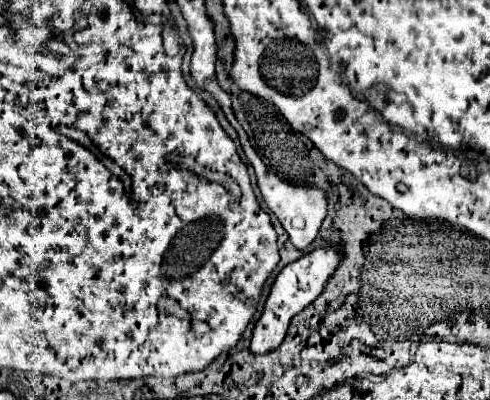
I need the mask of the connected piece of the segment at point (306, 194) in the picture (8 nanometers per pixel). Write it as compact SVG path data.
M219 87L219 103L221 103L221 107L223 107L223 111L225 111L229 123L231 123L231 125L235 127L235 131L239 133L241 147L243 147L243 151L245 151L249 163L251 163L253 169L255 169L257 187L259 187L259 191L261 191L265 203L267 203L269 209L277 215L277 219L281 221L283 229L289 233L291 243L293 243L297 249L305 249L305 247L317 237L319 227L321 227L321 223L323 223L323 219L325 219L325 215L327 215L327 193L325 193L323 189L319 189L319 187L295 187L295 185L289 185L287 181L281 181L281 179L261 161L261 157L259 157L259 155L255 153L255 149L251 147L249 137L245 135L243 127L237 123L237 119L235 119L235 115L233 115L231 97L229 97L221 87Z

